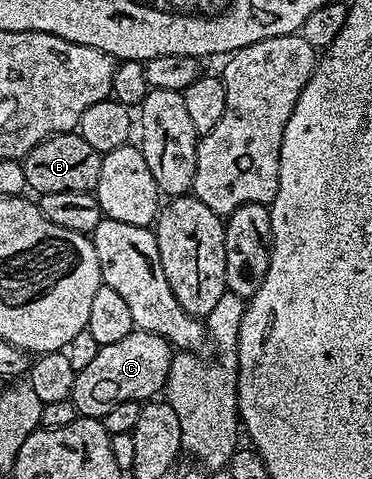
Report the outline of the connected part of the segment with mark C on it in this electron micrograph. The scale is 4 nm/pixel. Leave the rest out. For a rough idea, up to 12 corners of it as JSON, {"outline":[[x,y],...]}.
{"outline":[[131,330],[75,375],[76,415],[101,420],[166,387],[170,342]]}

